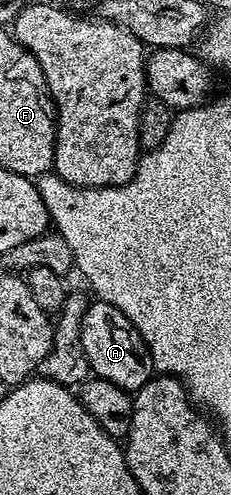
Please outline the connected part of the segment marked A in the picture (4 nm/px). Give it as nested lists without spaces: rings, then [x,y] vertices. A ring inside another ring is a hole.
[[[101,299],[88,303],[85,314],[81,318],[81,346],[85,350],[85,358],[89,358],[92,373],[98,379],[113,382],[113,386],[121,386],[121,390],[132,394],[138,392],[153,375],[151,355],[133,322],[121,314],[113,306]]]

